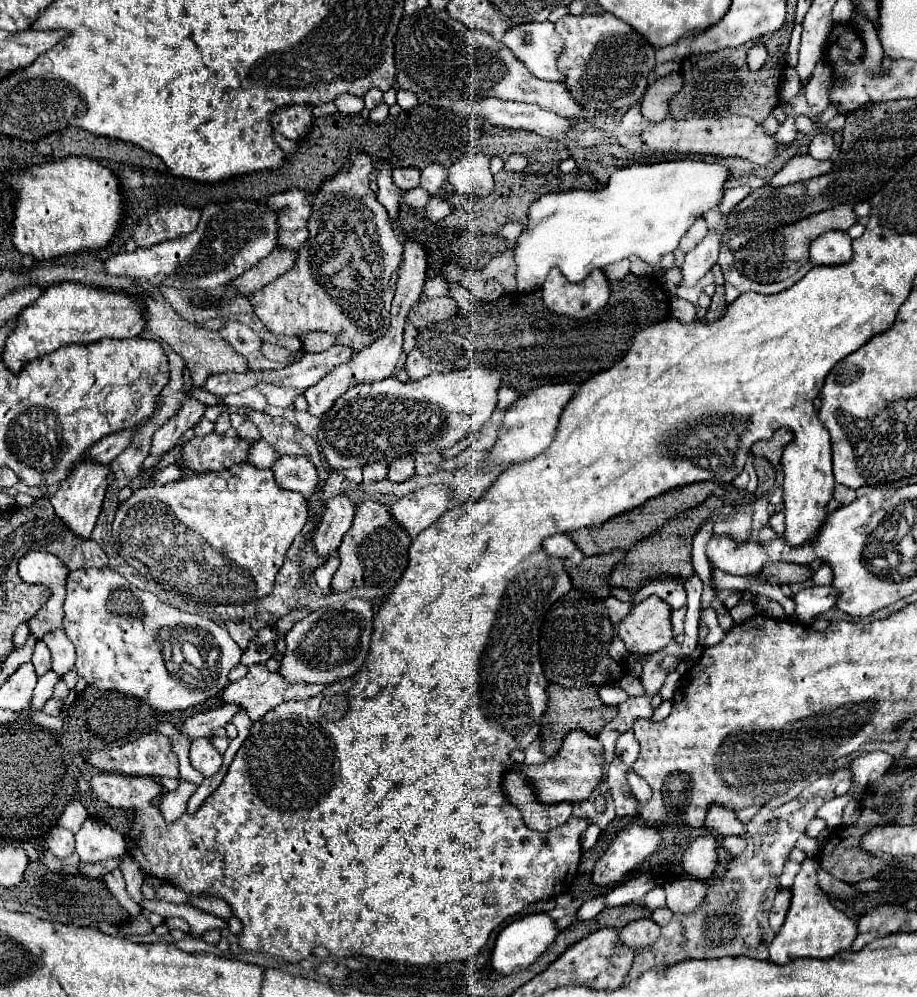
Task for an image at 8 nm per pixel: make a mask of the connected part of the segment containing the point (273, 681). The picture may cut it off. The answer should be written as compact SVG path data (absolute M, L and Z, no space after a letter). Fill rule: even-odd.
M255 664L255 666L249 668L249 672L247 672L245 678L241 678L235 684L229 684L223 690L223 700L225 702L237 702L237 704L241 704L245 708L245 712L249 714L249 718L255 722L255 720L263 718L269 710L273 710L275 706L279 706L281 702L287 702L287 700L309 700L309 698L317 696L323 690L325 690L325 686L319 686L319 684L283 682L283 678L279 678L277 672L269 672L263 664Z

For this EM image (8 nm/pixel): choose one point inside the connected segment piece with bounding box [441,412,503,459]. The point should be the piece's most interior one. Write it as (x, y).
(486, 436)

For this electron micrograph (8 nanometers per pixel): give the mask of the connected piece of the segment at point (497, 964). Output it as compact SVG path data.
M529 914L525 918L519 918L507 924L497 936L497 942L491 954L491 968L497 974L513 974L513 972L525 970L547 950L547 946L555 940L557 934L559 930L555 926L555 920L551 920L547 914Z

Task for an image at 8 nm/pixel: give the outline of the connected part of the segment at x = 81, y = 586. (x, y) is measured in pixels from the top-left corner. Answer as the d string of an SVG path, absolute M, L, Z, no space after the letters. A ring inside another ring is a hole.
M81 568L67 576L63 628L77 648L75 668L81 678L101 690L117 690L141 698L161 712L185 710L203 704L227 686L227 674L241 660L237 642L213 620L177 610L155 598L155 594L131 586L121 574L109 568Z

